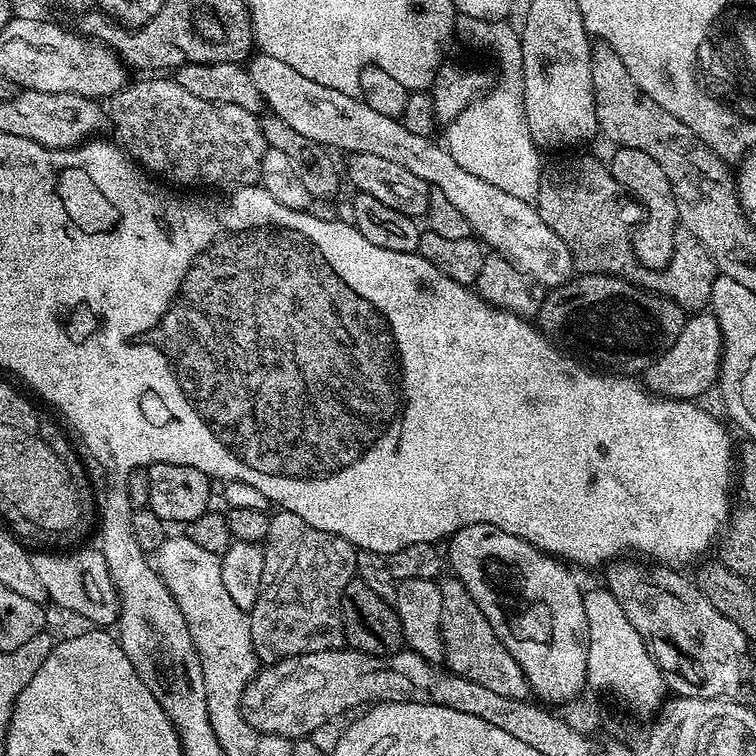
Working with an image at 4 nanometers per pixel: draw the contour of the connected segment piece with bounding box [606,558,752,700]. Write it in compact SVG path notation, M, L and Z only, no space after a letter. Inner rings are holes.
M620 558L609 563L606 568L606 571L608 571L606 586L612 591L614 598L620 600L622 610L626 610L626 618L630 618L630 626L634 626L634 630L638 630L638 634L648 645L648 651L656 657L656 665L662 674L667 691L676 696L689 696L699 700L723 700L725 698L739 697L741 695L739 692L747 686L748 679L752 676L752 660L748 657L750 642L746 638L746 634L742 634L742 630L738 630L738 626L734 626L734 622L730 622L730 618L726 618L726 614L718 614L718 610L714 610L714 606L710 606L710 602L700 593L700 589L696 587L695 583L689 577L687 580L686 577L682 576L684 574L681 571L667 566L656 566L656 569L639 568L635 562L637 563L632 558Z

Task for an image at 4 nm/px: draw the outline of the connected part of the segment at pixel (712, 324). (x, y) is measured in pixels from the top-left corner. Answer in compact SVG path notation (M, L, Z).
M708 310L697 311L685 319L682 334L678 334L678 342L674 342L674 346L670 346L670 350L662 353L643 373L643 383L649 392L655 392L658 396L695 401L700 398L696 396L717 387L723 353L724 339L716 317Z

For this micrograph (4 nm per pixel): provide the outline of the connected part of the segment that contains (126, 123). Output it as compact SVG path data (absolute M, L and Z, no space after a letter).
M175 78L131 83L122 91L116 92L108 104L110 104L108 105L110 124L113 124L118 136L116 138L124 150L141 168L157 177L165 176L160 178L169 185L179 186L184 190L199 189L196 188L199 184L204 188L235 190L247 188L259 181L262 158L268 149L268 143L264 141L257 113L242 110L242 106L206 102L206 98L198 98L182 86L178 86Z

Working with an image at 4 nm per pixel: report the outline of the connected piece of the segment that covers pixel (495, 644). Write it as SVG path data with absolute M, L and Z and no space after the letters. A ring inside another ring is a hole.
M455 578L439 581L442 594L442 622L440 633L444 643L444 660L451 671L462 678L470 678L470 682L478 682L486 686L486 690L494 690L497 694L506 694L506 698L529 699L528 679L524 676L522 666L514 662L514 658L502 646L498 634L494 634L494 626L486 622L486 614L478 610L474 598Z

